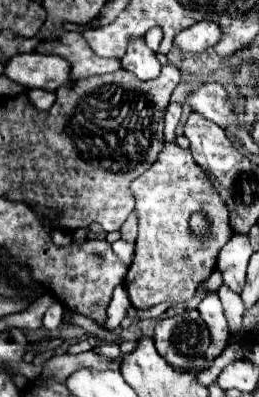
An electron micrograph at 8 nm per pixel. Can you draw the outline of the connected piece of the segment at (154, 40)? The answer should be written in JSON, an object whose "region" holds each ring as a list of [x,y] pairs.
{"region":[[[154,27],[151,30],[149,30],[145,35],[146,44],[151,50],[157,52],[162,37],[163,32],[161,31],[161,29],[159,29],[159,27]]]}

